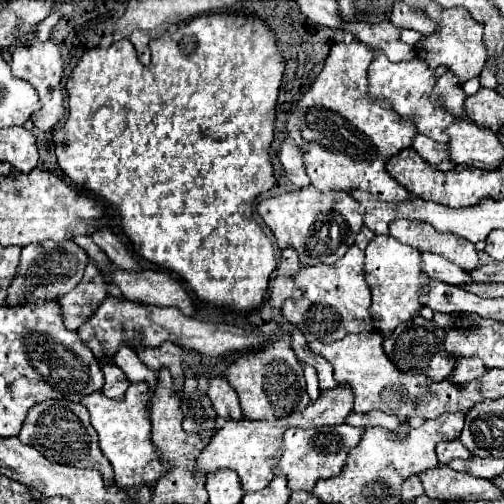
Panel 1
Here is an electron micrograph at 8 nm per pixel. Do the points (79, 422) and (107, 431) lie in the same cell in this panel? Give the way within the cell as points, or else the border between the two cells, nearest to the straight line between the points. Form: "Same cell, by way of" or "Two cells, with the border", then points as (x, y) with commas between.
Two cells, with the border (81, 402), (88, 410), (90, 423), (98, 434), (100, 451), (102, 451), (113, 467), (115, 484)

